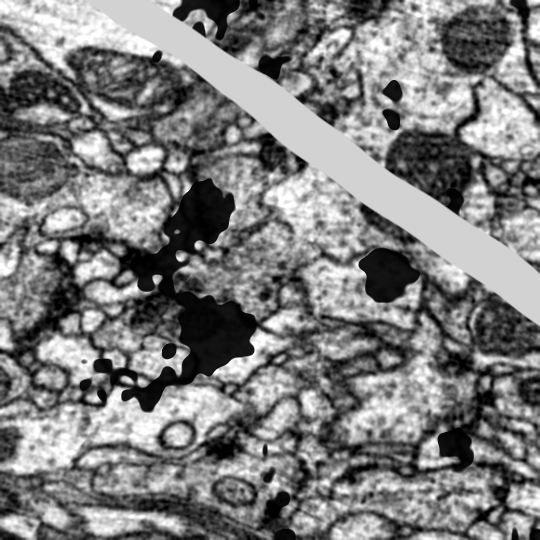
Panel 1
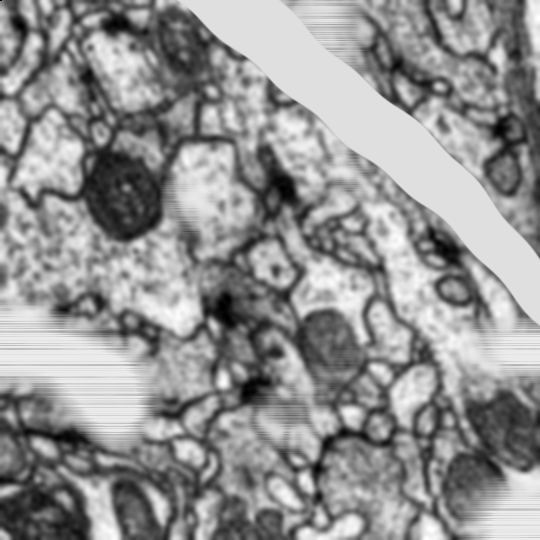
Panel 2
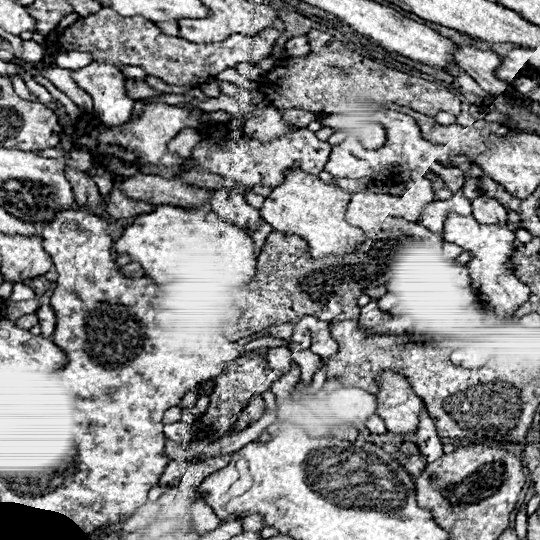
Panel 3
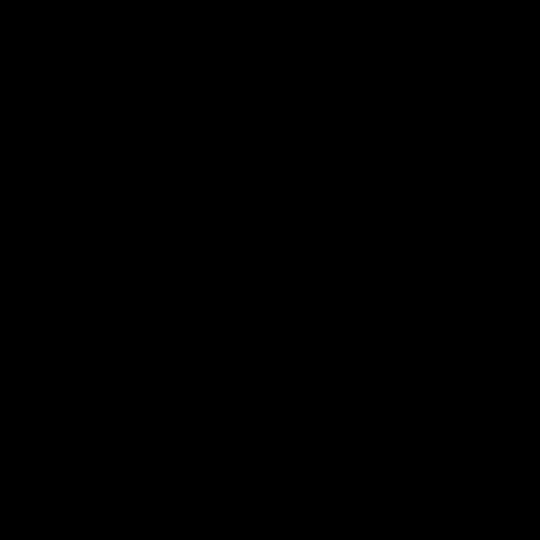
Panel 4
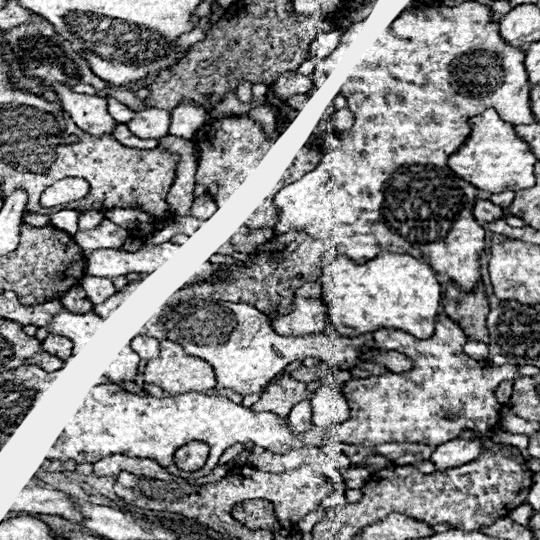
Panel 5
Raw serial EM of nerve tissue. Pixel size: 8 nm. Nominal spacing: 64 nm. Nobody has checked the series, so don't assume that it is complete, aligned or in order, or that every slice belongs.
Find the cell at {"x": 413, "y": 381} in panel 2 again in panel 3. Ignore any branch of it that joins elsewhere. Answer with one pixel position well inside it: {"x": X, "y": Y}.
{"x": 498, "y": 289}

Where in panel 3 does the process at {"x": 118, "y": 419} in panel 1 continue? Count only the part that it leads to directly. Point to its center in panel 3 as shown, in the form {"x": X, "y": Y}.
{"x": 518, "y": 160}

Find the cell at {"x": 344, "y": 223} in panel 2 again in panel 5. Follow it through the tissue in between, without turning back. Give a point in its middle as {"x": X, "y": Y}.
{"x": 301, "y": 416}

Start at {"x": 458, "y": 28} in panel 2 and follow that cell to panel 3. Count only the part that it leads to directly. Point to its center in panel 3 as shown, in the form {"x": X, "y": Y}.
{"x": 229, "y": 13}

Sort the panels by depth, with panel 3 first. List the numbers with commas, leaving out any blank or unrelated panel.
3, 1, 5, 2

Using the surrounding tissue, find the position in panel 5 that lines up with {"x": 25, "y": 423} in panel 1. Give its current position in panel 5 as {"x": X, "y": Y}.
{"x": 32, "y": 385}

